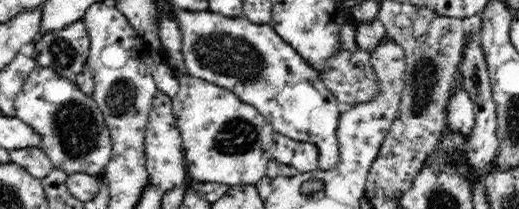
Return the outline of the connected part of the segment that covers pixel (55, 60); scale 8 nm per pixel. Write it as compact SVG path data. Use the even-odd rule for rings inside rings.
M83 20L74 22L74 24L64 28L64 30L44 34L33 45L36 52L35 61L37 62L37 66L50 68L56 75L71 80L83 94L88 96L93 95L96 87L94 75L89 70L89 49L91 42Z

